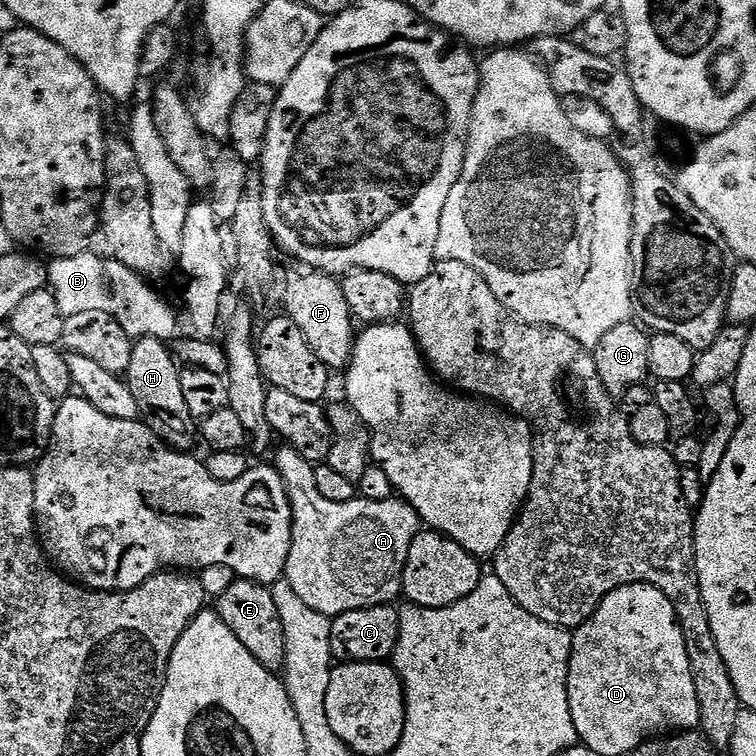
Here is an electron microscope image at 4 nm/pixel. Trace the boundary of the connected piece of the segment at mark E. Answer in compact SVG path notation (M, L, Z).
M237 579L215 601L215 609L226 626L259 664L268 671L279 671L285 660L285 640L282 621L274 598L267 585L254 583L250 580Z

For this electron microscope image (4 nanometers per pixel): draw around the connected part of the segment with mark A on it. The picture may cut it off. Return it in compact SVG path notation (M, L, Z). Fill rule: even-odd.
M281 447L281 452L275 453L276 460L274 466L278 470L278 474L282 478L282 482L288 491L290 498L290 506L292 507L292 541L290 542L290 554L286 558L286 566L284 567L283 579L288 580L290 586L293 587L294 593L302 602L306 602L306 606L317 611L318 614L329 618L341 616L344 612L350 610L366 610L370 606L382 606L383 604L395 605L396 599L401 599L404 591L404 567L406 566L406 554L410 554L410 546L414 542L414 538L422 531L422 521L420 515L416 513L412 507L402 498L393 498L391 500L383 500L382 502L370 502L363 498L357 498L350 502L329 502L327 498L322 498L322 494L318 494L318 485L314 483L315 467L310 462L306 462L306 458L297 448Z

